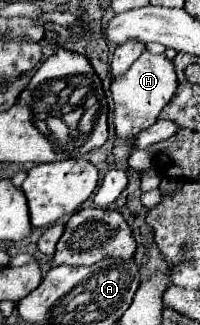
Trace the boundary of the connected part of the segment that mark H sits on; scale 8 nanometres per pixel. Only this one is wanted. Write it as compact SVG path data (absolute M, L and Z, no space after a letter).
M142 53L132 67L116 77L110 85L112 97L114 97L114 129L120 139L134 141L140 131L152 127L158 121L160 111L164 105L174 97L178 87L176 71L174 65L166 59L166 55L152 55L152 53Z

